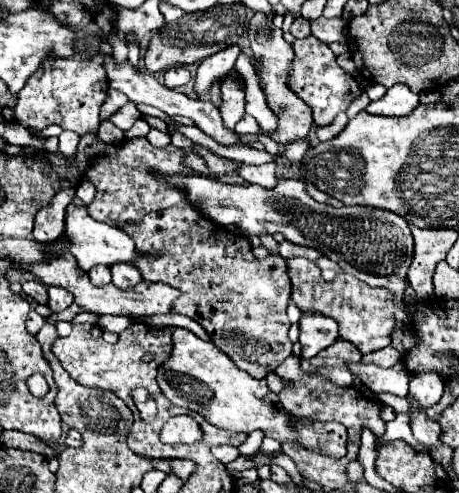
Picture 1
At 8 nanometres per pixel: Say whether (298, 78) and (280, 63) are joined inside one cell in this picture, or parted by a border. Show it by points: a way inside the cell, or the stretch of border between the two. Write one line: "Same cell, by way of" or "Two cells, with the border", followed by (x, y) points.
Two cells, with the border (292, 44), (292, 50), (295, 50), (295, 58), (292, 60), (292, 69), (288, 72), (288, 86), (307, 105)

